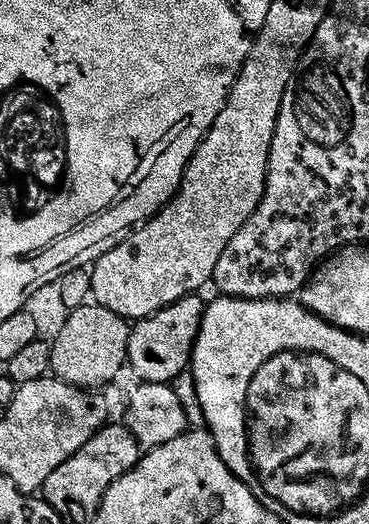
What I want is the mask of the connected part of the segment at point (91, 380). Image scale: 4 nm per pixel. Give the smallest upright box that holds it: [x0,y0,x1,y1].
[50,303,131,391]

